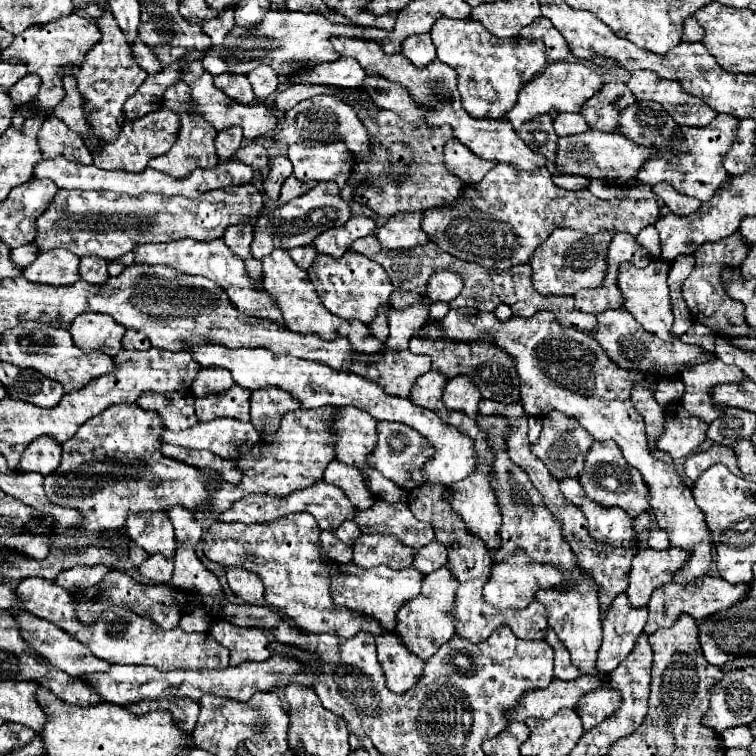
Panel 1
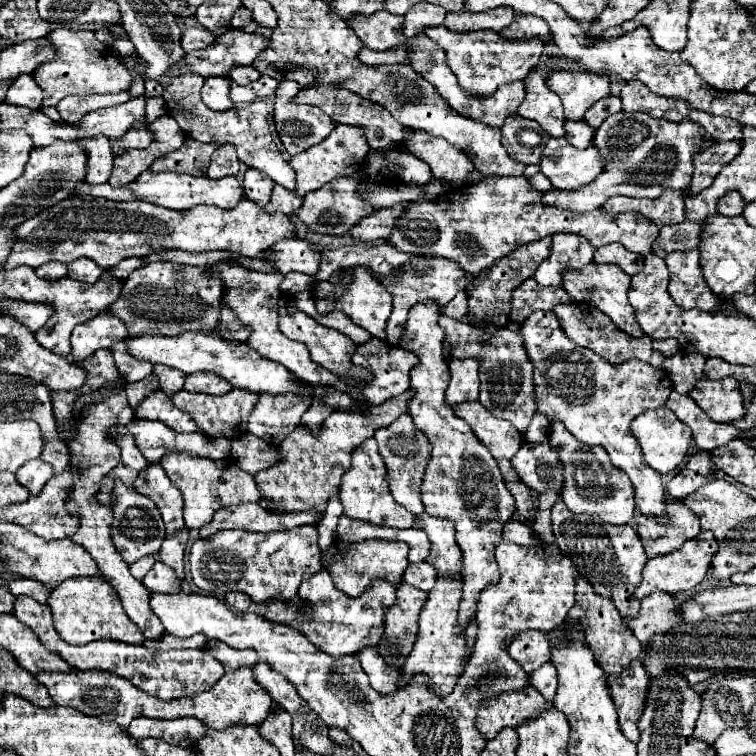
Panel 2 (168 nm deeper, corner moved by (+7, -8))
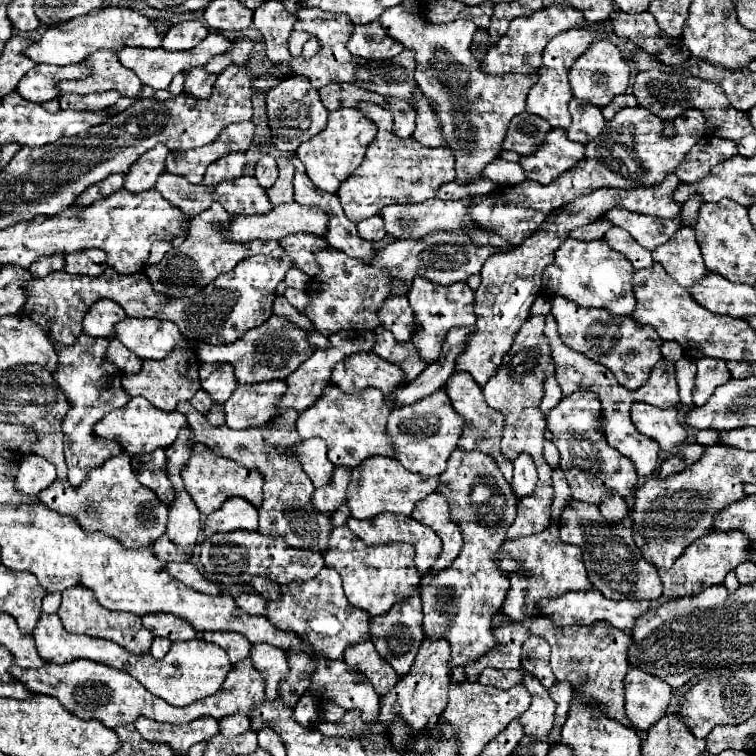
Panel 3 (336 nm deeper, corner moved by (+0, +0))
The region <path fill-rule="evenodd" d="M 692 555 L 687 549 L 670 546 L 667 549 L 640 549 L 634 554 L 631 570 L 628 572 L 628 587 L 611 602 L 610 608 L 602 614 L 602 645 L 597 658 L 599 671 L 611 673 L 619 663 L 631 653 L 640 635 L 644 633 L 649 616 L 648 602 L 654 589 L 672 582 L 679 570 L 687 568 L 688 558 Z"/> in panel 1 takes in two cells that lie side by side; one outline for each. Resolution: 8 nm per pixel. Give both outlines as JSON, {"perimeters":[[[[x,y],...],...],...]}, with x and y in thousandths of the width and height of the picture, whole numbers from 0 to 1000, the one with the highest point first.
{"perimeters":[[[[886,722],[882,726],[847,726],[839,733],[827,780],[832,798],[844,804],[857,802],[861,786],[889,770],[898,754],[909,751],[915,734],[909,726]]],[[[827,784],[813,790],[806,807],[796,812],[798,844],[790,870],[792,888],[803,892],[808,890],[835,864],[844,843],[852,837],[857,815],[857,802],[844,804],[836,802]]]]}

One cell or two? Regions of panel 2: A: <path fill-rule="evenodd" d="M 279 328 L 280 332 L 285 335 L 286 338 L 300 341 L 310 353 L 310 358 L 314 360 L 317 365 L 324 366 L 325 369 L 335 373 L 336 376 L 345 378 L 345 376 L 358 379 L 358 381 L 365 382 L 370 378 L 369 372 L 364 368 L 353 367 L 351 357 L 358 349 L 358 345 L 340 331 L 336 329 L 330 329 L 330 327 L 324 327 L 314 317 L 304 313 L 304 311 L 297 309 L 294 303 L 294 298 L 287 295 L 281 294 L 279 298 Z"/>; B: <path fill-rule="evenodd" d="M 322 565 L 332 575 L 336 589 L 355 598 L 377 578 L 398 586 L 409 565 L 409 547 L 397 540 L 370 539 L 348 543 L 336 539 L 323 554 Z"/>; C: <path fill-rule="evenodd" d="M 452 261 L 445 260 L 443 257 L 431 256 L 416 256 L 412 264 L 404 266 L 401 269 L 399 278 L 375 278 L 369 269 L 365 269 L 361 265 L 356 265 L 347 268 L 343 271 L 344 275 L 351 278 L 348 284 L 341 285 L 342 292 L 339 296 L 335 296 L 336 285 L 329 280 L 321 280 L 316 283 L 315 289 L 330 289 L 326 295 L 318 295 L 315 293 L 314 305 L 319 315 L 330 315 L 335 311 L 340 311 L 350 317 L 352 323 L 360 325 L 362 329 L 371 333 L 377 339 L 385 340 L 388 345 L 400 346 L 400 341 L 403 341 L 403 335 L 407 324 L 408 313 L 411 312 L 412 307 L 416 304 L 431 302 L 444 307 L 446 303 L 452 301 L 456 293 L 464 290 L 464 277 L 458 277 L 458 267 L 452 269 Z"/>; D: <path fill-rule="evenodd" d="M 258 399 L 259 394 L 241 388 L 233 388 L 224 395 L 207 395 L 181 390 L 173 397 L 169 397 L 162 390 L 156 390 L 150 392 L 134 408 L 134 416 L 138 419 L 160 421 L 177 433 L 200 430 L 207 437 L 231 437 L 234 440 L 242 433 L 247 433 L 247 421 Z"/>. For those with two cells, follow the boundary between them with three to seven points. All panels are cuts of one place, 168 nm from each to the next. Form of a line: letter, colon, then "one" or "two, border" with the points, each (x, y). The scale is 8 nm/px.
A: one
B: one
C: two, border (378, 279), (392, 298), (392, 310), (384, 328), (385, 339)
D: two, border (172, 397), (171, 400), (193, 420), (193, 423), (199, 429)

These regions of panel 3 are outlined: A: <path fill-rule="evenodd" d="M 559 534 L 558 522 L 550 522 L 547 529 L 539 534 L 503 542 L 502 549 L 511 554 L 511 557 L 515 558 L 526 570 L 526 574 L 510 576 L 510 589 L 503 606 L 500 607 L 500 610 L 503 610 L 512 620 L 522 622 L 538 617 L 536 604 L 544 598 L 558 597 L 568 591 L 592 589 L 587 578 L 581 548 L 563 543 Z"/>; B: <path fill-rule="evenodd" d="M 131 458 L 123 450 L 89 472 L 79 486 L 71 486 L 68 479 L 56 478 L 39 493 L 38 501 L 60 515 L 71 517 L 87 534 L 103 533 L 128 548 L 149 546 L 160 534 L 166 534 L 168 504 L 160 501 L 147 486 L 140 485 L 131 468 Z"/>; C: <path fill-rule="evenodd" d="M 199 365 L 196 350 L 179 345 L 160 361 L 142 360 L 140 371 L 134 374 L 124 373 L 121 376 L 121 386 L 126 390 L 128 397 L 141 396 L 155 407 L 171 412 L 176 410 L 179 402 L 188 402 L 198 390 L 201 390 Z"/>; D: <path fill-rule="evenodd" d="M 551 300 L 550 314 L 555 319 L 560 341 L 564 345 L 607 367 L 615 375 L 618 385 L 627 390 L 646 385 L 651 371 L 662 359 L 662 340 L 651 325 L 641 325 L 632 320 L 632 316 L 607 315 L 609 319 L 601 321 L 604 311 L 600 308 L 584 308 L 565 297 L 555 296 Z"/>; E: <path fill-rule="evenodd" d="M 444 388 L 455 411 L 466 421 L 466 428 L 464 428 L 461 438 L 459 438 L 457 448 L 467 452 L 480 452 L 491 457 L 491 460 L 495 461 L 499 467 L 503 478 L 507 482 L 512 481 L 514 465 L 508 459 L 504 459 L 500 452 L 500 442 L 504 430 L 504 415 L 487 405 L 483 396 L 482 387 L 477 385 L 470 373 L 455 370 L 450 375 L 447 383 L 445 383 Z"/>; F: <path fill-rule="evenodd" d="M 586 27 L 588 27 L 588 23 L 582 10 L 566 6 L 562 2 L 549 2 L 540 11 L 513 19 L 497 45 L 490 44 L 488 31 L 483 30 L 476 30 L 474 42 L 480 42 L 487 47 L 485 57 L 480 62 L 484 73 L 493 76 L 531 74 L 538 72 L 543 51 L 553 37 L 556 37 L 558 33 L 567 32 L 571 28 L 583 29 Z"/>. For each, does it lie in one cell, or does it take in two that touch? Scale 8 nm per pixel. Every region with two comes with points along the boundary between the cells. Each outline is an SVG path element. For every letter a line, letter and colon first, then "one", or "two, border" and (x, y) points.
A: one
B: one
C: one
D: one
E: one
F: one

